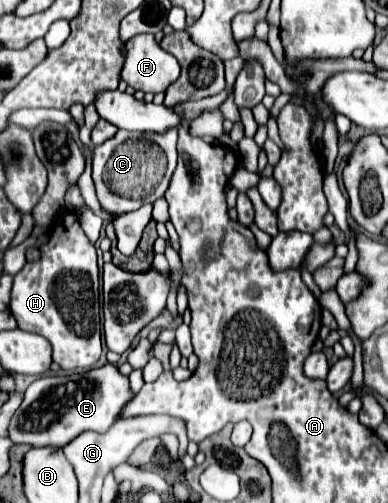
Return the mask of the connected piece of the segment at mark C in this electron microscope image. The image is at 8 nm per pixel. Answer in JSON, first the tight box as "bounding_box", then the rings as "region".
{"bounding_box":[92,129,177,213],"region":[[[177,129],[164,135],[118,131],[106,143],[96,145],[92,151],[92,179],[100,207],[108,213],[130,213],[163,197],[177,165],[177,140]]]}

